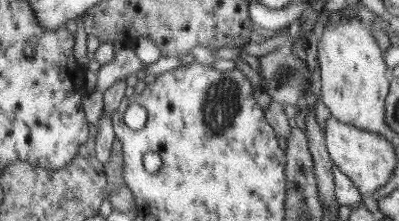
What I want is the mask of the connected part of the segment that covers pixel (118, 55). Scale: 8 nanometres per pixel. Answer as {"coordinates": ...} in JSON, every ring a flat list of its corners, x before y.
{"coordinates":[[115,45,114,59,98,70,96,90,104,94,116,81,128,79,131,74,137,76,138,71,141,69,147,70,147,65,134,54,133,49]]}

